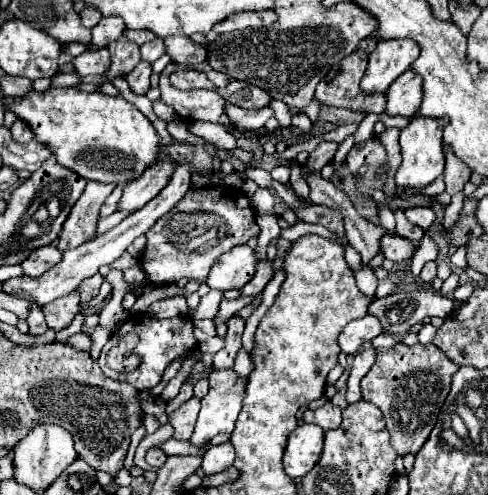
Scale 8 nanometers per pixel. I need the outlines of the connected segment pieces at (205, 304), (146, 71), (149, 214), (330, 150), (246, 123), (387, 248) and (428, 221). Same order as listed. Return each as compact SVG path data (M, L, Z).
M211 290L207 296L201 298L199 306L191 312L191 318L193 318L193 320L203 320L203 318L213 320L213 318L219 314L219 302L221 302L221 300L223 300L223 292Z
M141 62L137 68L127 76L127 82L135 94L145 94L149 88L149 76L151 76L151 62Z
M177 164L175 172L173 172L173 176L171 176L171 180L169 180L169 184L157 194L157 198L153 198L153 200L151 200L149 204L145 204L141 210L137 210L137 212L133 212L131 216L127 216L127 218L125 218L121 224L117 224L113 230L109 230L109 232L105 232L105 234L93 238L89 244L83 244L81 248L73 248L73 250L65 252L61 264L53 266L53 268L51 268L49 272L45 272L43 276L39 276L39 278L19 276L19 278L5 280L5 282L3 282L3 292L11 294L11 296L17 296L17 298L25 298L25 300L35 302L35 304L39 304L39 306L45 306L45 304L49 304L49 302L53 302L53 300L57 300L57 298L61 298L61 296L67 296L69 292L73 292L73 290L79 288L81 280L85 280L85 278L97 274L99 266L111 264L113 260L117 260L117 258L127 250L127 246L129 246L137 236L145 234L145 232L157 222L159 216L163 216L165 212L169 212L169 210L187 194L189 188L191 188L191 166L189 166L189 164Z
M321 142L313 152L311 152L311 156L309 156L309 160L307 160L307 168L311 168L311 170L321 170L325 164L329 164L329 160L333 158L333 154L337 152L337 148L339 148L339 142Z
M229 104L229 108L225 108L229 112L229 118L233 120L235 128L253 128L253 130L261 130L265 126L265 122L273 116L273 110L269 106L261 108L261 110L245 110L239 106Z
M385 234L381 238L381 250L385 252L385 258L389 258L393 262L401 262L401 260L409 260L413 256L415 246L413 246L413 242L405 240L405 238Z
M417 206L417 208L409 208L405 210L405 216L409 222L421 226L423 230L429 230L431 224L435 222L435 212L431 208L423 208L423 206Z

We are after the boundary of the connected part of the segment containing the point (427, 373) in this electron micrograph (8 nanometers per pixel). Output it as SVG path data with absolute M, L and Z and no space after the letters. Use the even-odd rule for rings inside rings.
M395 344L393 348L377 350L373 368L361 380L363 400L375 404L387 422L391 444L399 456L415 454L425 444L429 432L437 422L437 414L451 390L451 376L459 370L439 348L433 344Z

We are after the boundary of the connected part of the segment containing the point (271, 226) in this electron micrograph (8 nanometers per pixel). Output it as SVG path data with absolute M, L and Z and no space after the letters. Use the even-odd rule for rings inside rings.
M259 214L257 216L257 224L261 226L261 234L259 234L259 248L257 248L257 260L267 260L267 246L271 244L273 238L279 238L281 234L281 228L277 224L277 216L275 214Z

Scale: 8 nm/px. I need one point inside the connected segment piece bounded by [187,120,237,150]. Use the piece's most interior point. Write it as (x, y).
(215, 133)

